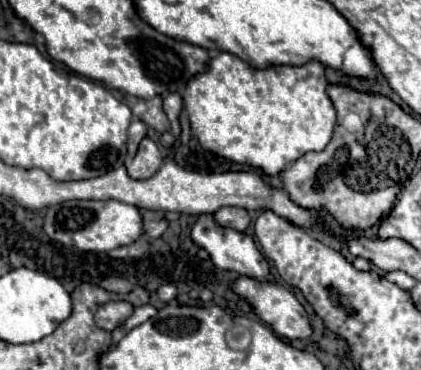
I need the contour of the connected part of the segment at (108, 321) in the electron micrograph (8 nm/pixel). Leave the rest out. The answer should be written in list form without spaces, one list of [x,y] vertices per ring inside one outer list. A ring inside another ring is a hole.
[[[112,300],[108,304],[102,304],[94,318],[96,318],[98,328],[112,332],[112,328],[116,328],[130,314],[132,314],[132,304],[128,304],[124,300]]]

